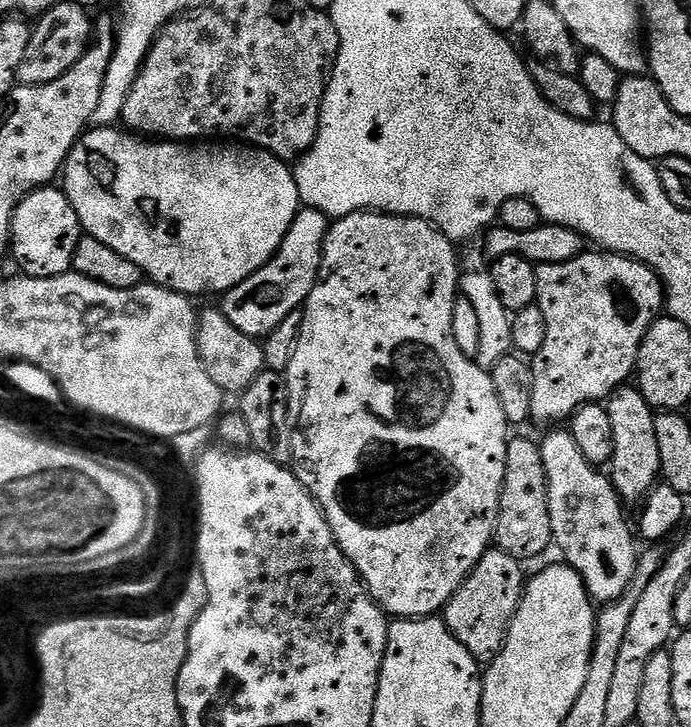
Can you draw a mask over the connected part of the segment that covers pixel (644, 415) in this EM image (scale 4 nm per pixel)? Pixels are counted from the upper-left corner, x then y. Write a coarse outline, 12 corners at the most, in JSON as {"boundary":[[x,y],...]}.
{"boundary":[[636,386],[606,407],[610,465],[621,501],[643,501],[661,479],[657,413]]}

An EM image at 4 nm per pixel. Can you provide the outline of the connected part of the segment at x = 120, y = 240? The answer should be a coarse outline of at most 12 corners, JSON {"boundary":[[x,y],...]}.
{"boundary":[[93,127],[87,235],[189,298],[266,266],[295,171],[240,142]]}

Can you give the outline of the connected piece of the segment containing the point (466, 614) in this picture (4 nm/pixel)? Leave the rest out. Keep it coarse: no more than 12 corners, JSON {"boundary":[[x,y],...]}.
{"boundary":[[489,550],[443,610],[477,662],[504,648],[526,575]]}

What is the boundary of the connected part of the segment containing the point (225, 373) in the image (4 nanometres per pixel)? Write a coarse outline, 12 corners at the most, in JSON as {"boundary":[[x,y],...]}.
{"boundary":[[219,307],[199,313],[206,374],[242,394],[265,371],[264,350]]}

